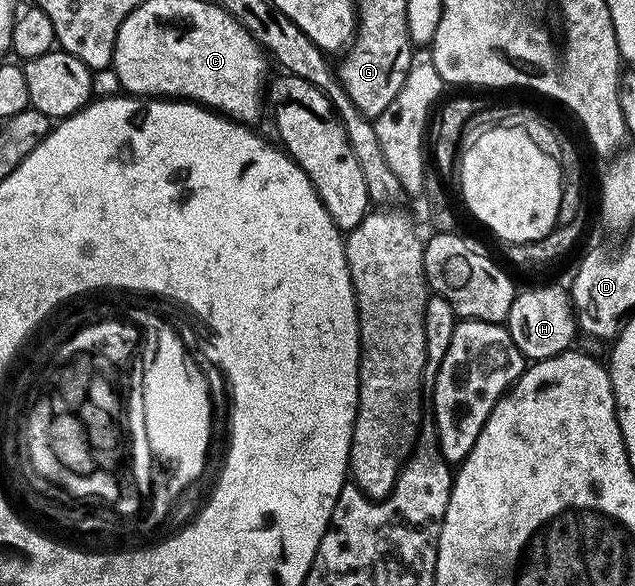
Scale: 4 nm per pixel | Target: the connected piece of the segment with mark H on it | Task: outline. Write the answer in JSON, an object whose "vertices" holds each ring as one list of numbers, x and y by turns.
{"vertices":[[543,284,540,288,516,291,515,301,505,321,507,333,513,338,517,350,528,361,548,360,568,351,575,340,577,321,570,291,559,284]]}

